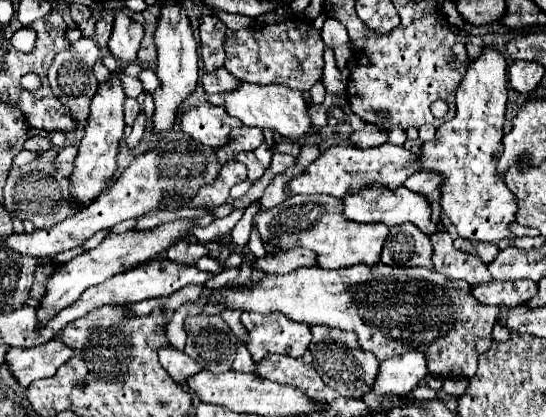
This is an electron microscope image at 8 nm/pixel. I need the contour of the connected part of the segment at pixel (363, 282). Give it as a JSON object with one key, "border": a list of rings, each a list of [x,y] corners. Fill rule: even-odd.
{"border":[[[380,262],[374,266],[350,266],[342,270],[322,270],[320,266],[310,266],[302,270],[294,270],[290,274],[266,274],[262,282],[250,286],[246,284],[242,290],[214,290],[210,302],[224,302],[226,308],[240,308],[248,312],[282,312],[286,318],[294,322],[306,324],[324,324],[342,330],[356,332],[358,344],[362,350],[372,352],[378,360],[394,358],[404,352],[416,350],[426,354],[428,372],[434,376],[448,378],[472,378],[476,374],[478,358],[492,344],[492,328],[500,318],[500,306],[480,304],[472,296],[472,288],[468,282],[452,280],[428,268],[404,268],[404,266],[382,266]]]}

